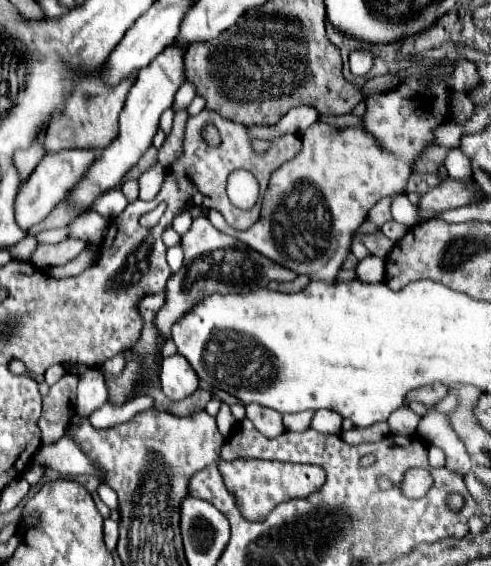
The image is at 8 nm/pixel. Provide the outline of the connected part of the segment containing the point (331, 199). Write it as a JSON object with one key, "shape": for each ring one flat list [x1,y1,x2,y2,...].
{"shape":[[406,80,402,88,396,88,386,94,372,94,366,98,366,114,362,116,366,130,360,128,344,128,338,130,324,122,314,122,302,134,302,152,282,164,282,168,274,170,270,176,270,184,264,196,260,220,248,230,240,232,230,228,224,216,218,210,210,210,210,222,224,234,242,240,252,250,262,256,274,260,276,264,290,268,298,276,304,274,310,280,322,280,326,284,334,284,336,274,344,260,350,254,354,232,366,220,368,210,382,196,402,194,410,176,410,164,418,158,418,154,432,144,432,130,446,120,450,120,450,98,452,90,444,84,432,82,424,84,424,80]]}

